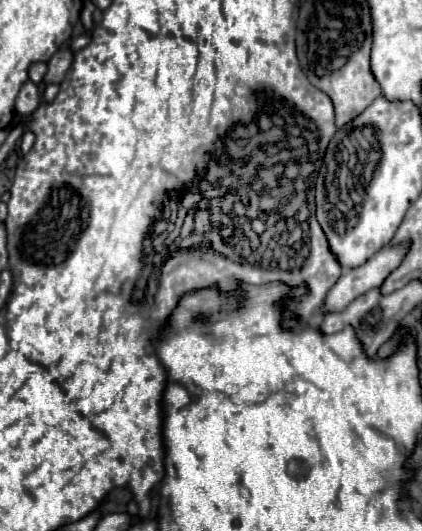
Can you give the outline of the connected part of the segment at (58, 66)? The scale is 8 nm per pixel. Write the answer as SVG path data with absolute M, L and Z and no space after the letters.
M61 49L57 51L49 63L47 63L47 73L45 73L45 83L59 83L57 79L63 79L69 65L71 65L71 59L73 59L73 53L69 49Z

